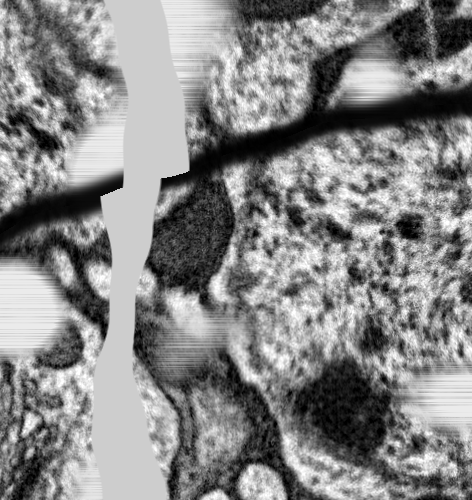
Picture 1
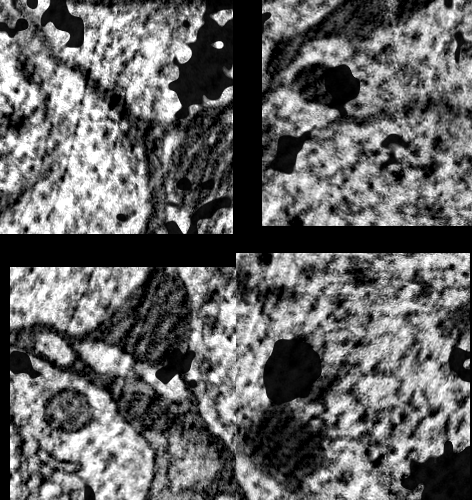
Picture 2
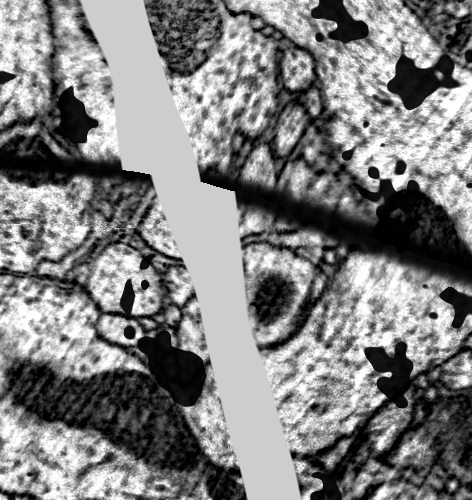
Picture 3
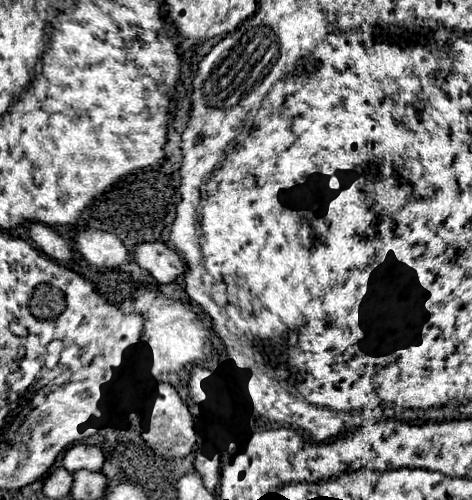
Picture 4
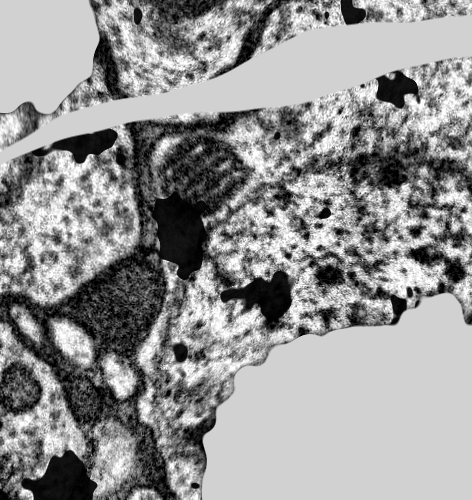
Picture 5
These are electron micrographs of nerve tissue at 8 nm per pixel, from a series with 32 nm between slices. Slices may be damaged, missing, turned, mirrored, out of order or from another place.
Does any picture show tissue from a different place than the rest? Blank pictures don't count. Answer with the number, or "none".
3

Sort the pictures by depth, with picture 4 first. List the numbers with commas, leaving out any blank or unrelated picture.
4, 5, 1, 2

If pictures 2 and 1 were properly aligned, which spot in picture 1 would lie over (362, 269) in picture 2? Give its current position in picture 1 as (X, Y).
(411, 223)

